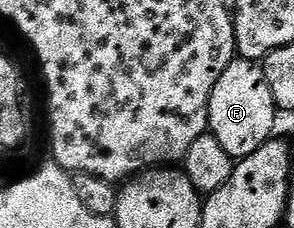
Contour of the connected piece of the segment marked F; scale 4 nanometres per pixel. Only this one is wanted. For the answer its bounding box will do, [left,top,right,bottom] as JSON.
[208,59,278,158]

